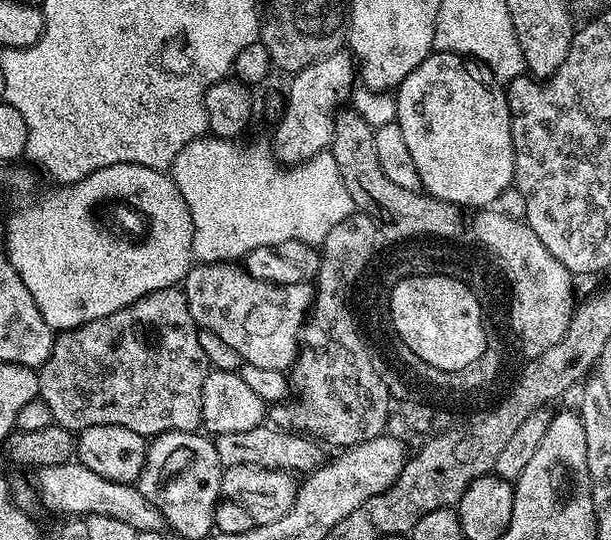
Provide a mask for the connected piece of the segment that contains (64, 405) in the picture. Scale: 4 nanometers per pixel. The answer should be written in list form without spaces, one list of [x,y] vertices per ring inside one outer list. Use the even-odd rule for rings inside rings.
[[[181,286],[156,289],[108,317],[61,332],[48,361],[38,371],[40,398],[52,409],[54,423],[73,433],[92,425],[120,425],[147,437],[166,431],[198,431],[202,427],[204,381],[212,370],[200,345],[199,330]]]

